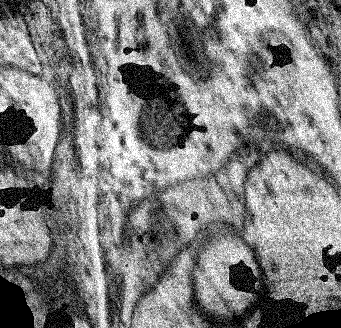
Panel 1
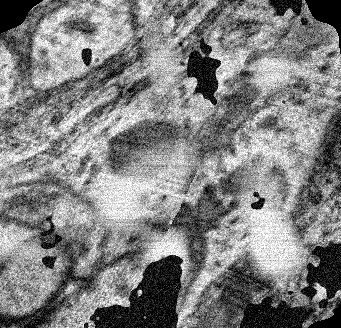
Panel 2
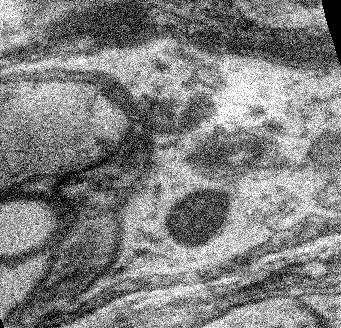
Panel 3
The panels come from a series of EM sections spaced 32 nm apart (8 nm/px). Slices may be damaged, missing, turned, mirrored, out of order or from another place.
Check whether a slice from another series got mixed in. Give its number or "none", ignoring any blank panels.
none

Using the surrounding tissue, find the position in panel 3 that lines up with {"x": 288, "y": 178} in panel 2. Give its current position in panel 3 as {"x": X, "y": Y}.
{"x": 219, "y": 68}

